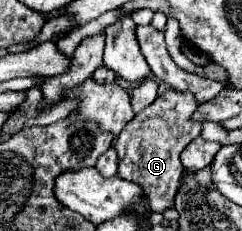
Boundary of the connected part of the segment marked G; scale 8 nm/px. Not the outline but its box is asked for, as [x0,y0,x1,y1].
[113,89,201,213]

